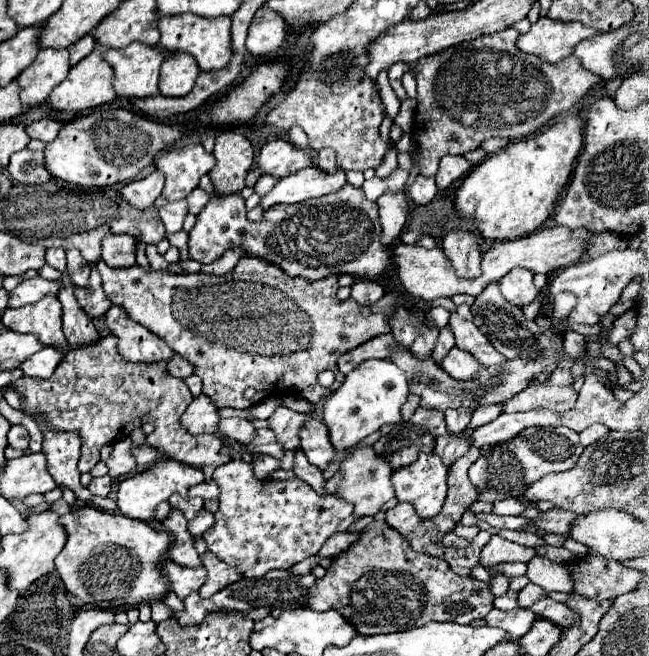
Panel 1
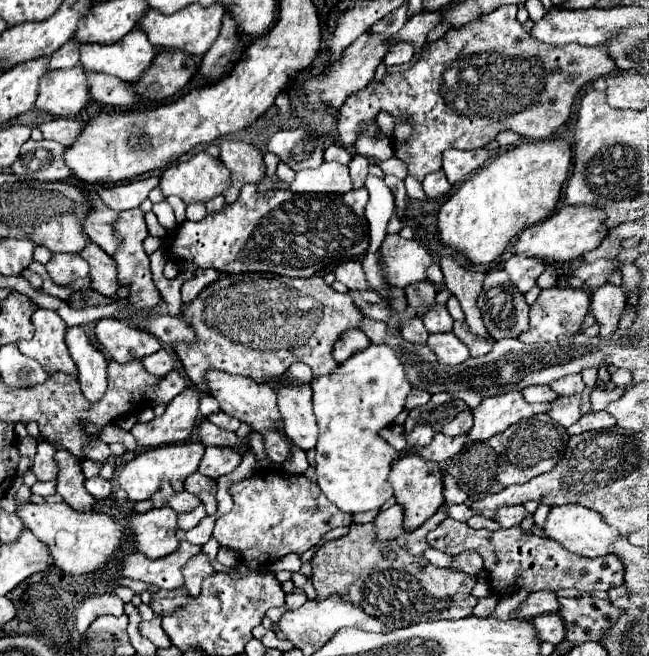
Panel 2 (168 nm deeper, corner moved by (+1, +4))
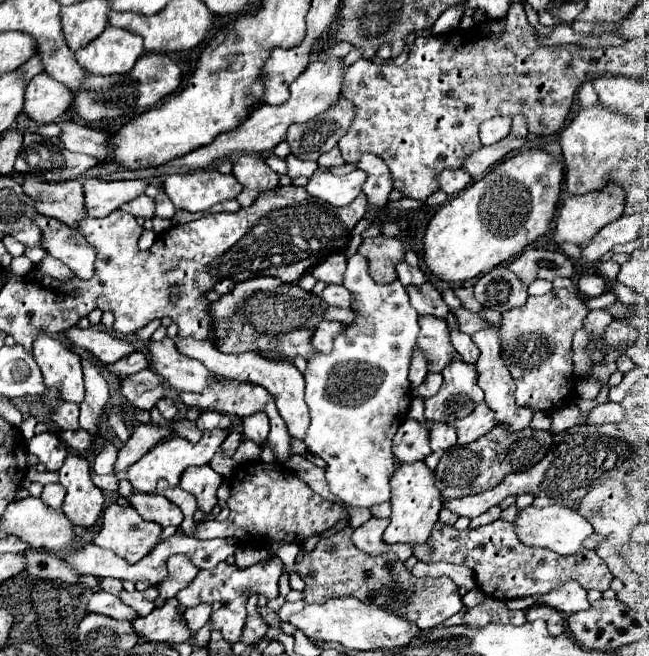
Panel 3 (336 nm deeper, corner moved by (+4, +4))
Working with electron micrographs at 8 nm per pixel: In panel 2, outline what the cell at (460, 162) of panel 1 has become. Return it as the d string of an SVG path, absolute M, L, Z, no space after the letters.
M486 147L470 149L470 151L460 151L460 149L444 151L444 171L446 171L448 181L460 183L460 181L468 179L496 153L498 153L496 149L486 149Z

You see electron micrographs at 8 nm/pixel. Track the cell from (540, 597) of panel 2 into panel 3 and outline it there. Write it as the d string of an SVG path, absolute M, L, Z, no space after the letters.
M567 581L563 585L559 585L557 589L541 595L535 605L547 605L547 607L553 607L553 609L569 615L569 613L587 609L589 601L587 601L587 591L579 583Z

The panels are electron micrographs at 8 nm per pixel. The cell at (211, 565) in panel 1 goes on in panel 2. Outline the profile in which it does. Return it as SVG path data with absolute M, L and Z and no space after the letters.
M198 553L196 557L192 557L186 565L184 565L184 589L188 591L188 595L196 597L202 589L202 581L206 577L210 577L214 573L214 567L210 565L208 557L204 553Z

